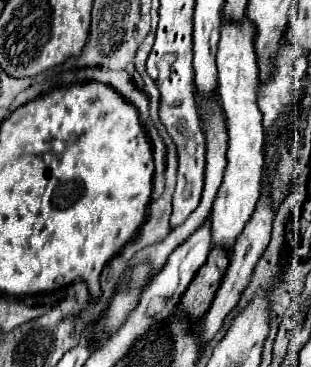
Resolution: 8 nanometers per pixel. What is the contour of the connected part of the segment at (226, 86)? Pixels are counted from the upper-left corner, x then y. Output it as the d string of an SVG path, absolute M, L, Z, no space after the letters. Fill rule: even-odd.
M244 16L240 22L222 18L220 40L216 52L218 68L218 94L226 114L228 126L228 166L222 188L212 206L210 216L210 248L232 252L246 222L252 218L260 200L262 176L264 176L264 130L260 126L260 112L256 110L256 86L258 86L258 58L254 48L254 22Z

